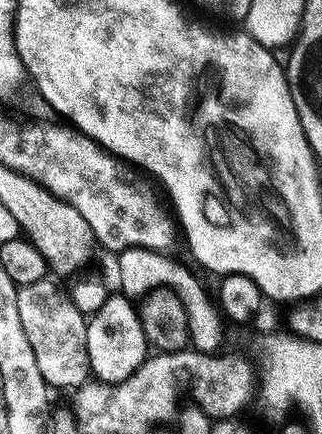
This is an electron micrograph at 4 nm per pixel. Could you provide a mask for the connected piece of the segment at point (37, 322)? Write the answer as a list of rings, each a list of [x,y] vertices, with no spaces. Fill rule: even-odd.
[[[46,277],[17,289],[19,319],[22,320],[22,331],[26,334],[26,340],[30,340],[30,348],[34,348],[34,360],[38,364],[38,372],[42,372],[44,381],[49,387],[61,386],[62,389],[71,391],[75,387],[83,386],[90,378],[92,365],[86,344],[88,324],[84,313],[74,304],[71,293],[52,281],[56,280]]]

